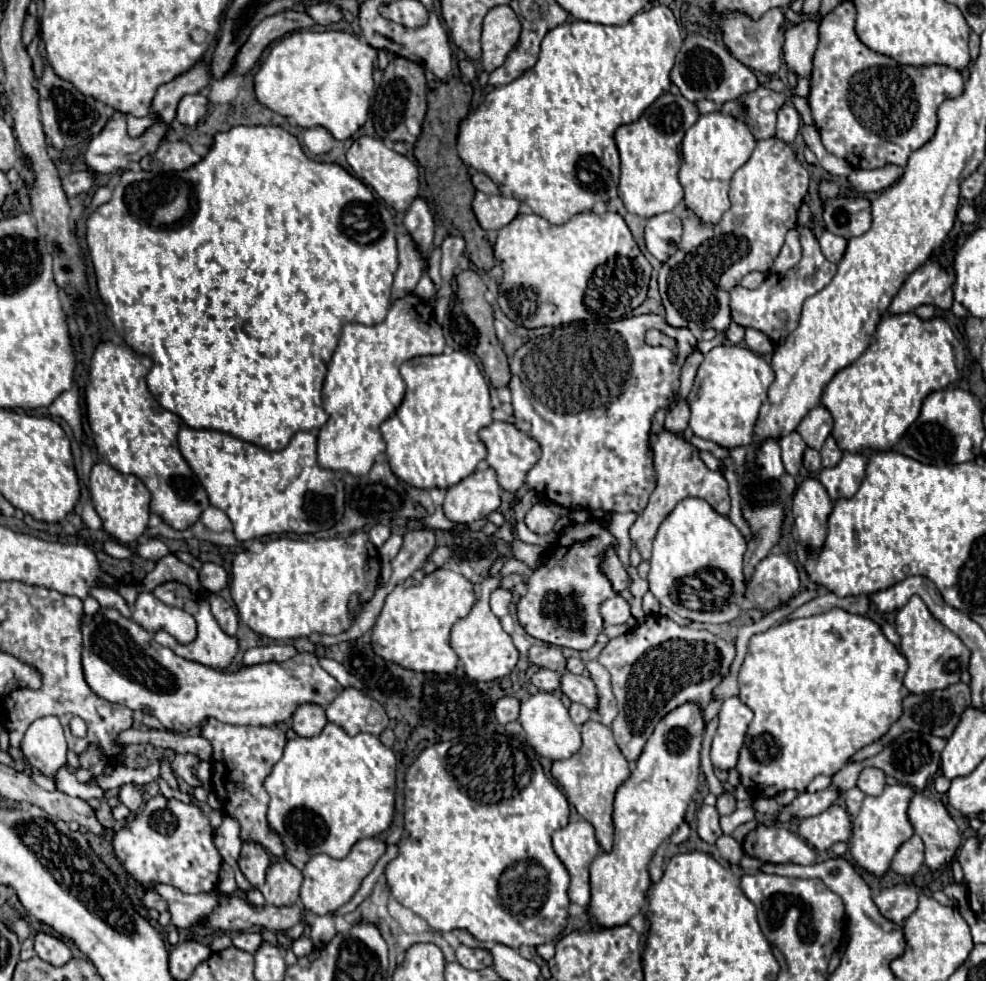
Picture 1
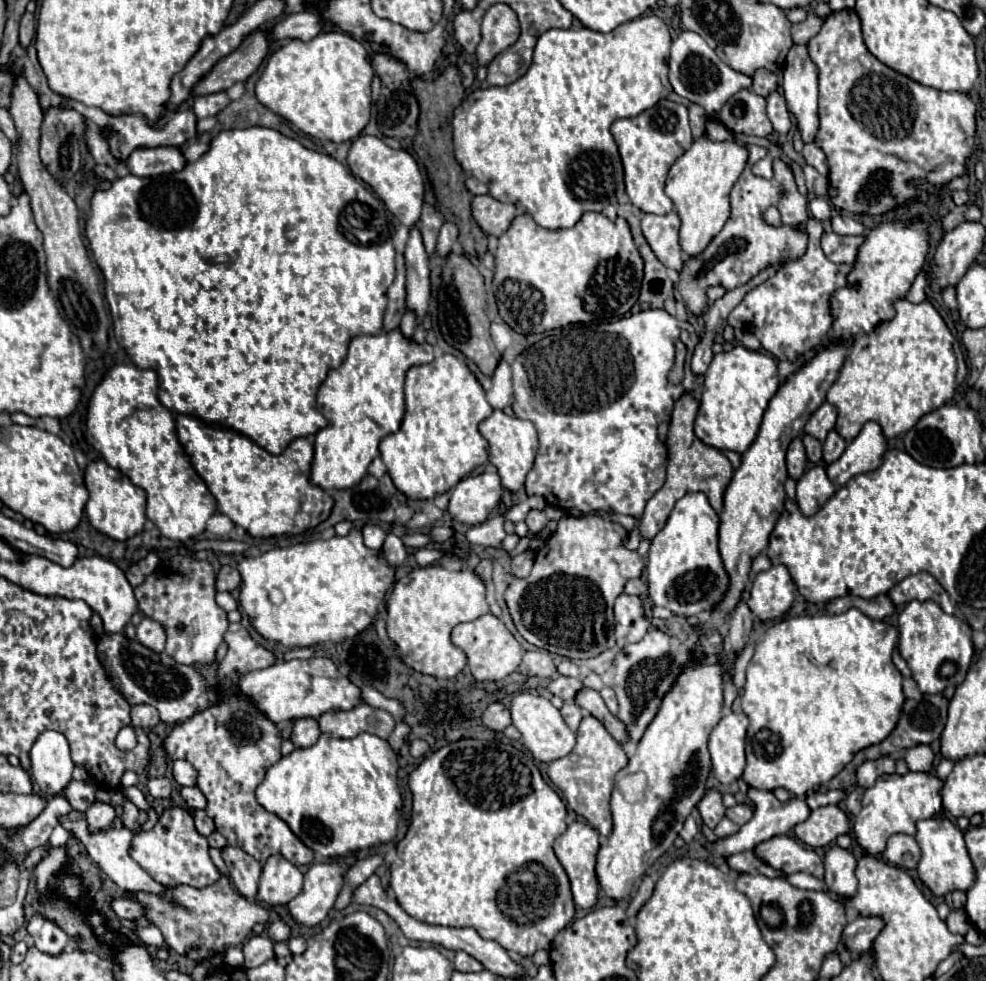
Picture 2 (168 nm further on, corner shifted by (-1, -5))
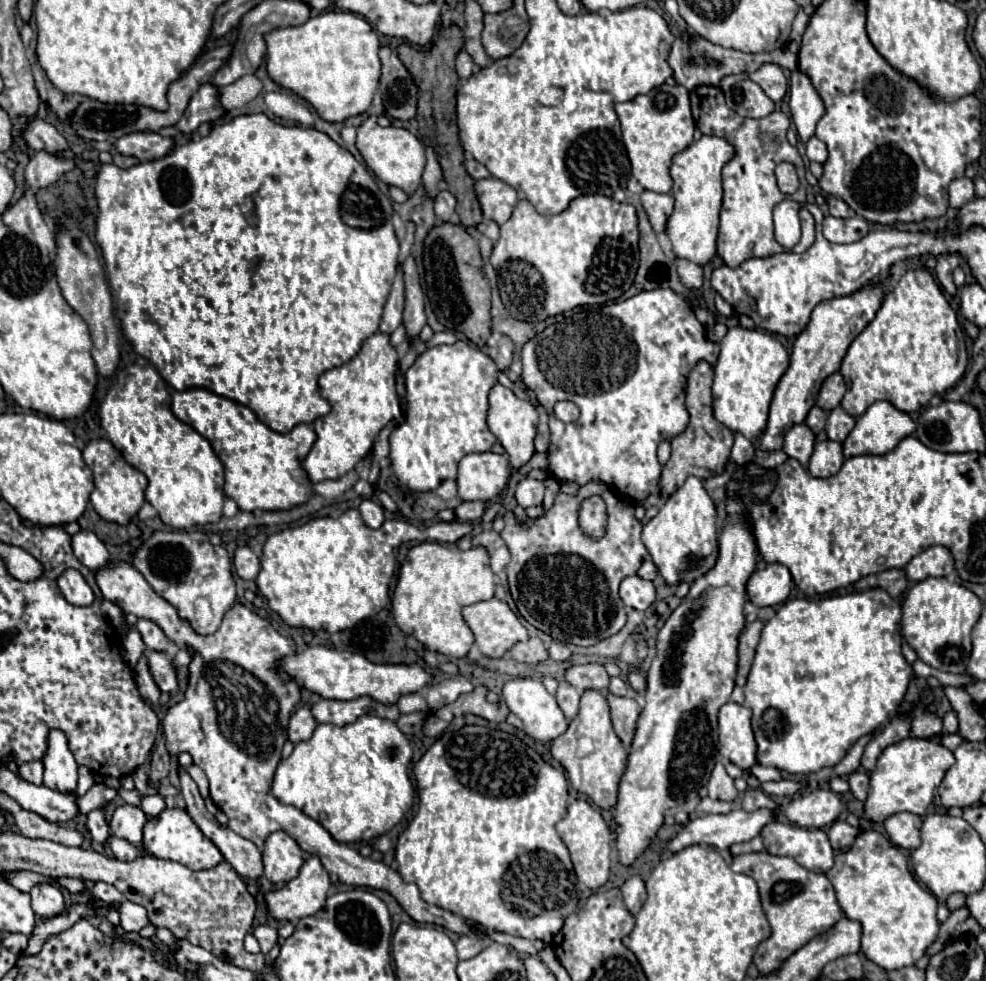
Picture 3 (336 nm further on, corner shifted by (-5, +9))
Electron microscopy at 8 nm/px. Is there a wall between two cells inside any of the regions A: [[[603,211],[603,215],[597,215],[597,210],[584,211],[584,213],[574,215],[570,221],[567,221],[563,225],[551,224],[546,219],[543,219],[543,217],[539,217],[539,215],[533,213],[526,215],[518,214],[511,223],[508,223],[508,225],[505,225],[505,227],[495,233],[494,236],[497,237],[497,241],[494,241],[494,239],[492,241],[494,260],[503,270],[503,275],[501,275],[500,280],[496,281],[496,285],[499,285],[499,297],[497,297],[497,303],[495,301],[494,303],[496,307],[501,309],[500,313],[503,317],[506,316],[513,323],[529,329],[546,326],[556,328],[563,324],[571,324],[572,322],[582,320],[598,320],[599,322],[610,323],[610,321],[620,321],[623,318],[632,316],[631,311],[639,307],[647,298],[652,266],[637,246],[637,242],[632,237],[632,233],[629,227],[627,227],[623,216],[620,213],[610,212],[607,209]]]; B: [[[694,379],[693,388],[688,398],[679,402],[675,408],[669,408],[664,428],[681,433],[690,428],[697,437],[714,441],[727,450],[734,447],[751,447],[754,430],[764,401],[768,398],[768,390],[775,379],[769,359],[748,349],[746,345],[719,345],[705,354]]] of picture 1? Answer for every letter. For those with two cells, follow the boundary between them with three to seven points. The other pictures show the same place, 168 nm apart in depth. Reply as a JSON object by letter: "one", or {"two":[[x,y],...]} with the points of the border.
{"A":"one","B":{"two":[[688,398],[689,413],[688,427]]}}

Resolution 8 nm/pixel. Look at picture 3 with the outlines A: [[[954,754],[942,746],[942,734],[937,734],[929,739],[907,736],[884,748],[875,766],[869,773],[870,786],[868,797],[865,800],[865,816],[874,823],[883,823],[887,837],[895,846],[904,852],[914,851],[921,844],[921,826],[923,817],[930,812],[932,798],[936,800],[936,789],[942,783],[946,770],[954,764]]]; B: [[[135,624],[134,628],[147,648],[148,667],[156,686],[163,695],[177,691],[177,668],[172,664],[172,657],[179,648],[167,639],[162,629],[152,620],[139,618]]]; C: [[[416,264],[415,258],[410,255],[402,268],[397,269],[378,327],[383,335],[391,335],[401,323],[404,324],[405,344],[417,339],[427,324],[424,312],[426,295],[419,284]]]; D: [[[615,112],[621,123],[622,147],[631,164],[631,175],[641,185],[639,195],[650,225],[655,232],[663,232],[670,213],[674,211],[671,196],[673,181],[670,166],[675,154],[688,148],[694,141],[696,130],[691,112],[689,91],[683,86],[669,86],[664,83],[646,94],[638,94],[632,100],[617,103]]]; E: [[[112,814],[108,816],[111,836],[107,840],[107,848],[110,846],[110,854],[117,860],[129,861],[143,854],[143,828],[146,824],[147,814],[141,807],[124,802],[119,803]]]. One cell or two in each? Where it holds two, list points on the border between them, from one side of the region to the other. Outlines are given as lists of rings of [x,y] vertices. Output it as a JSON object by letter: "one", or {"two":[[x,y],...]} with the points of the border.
{"A":{"two":[[922,817],[918,813],[911,811],[898,811],[889,815],[883,822]]},"B":{"two":[[147,651],[165,651],[172,655]]},"C":{"two":[[401,269],[404,284],[402,322]]},"D":{"two":[[642,190],[644,188],[661,193],[670,193]]},"E":{"two":[[111,836],[115,835],[126,839],[142,851]]}}

